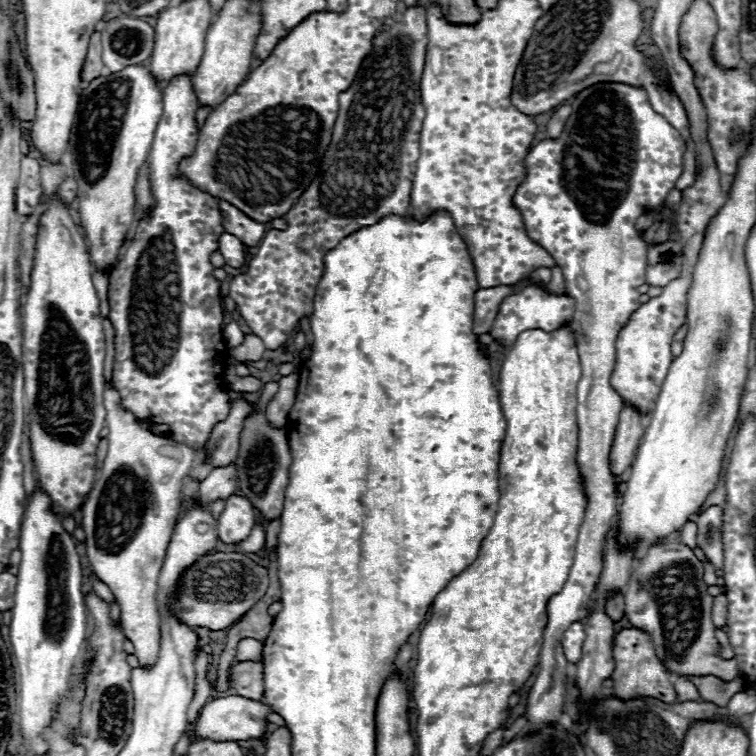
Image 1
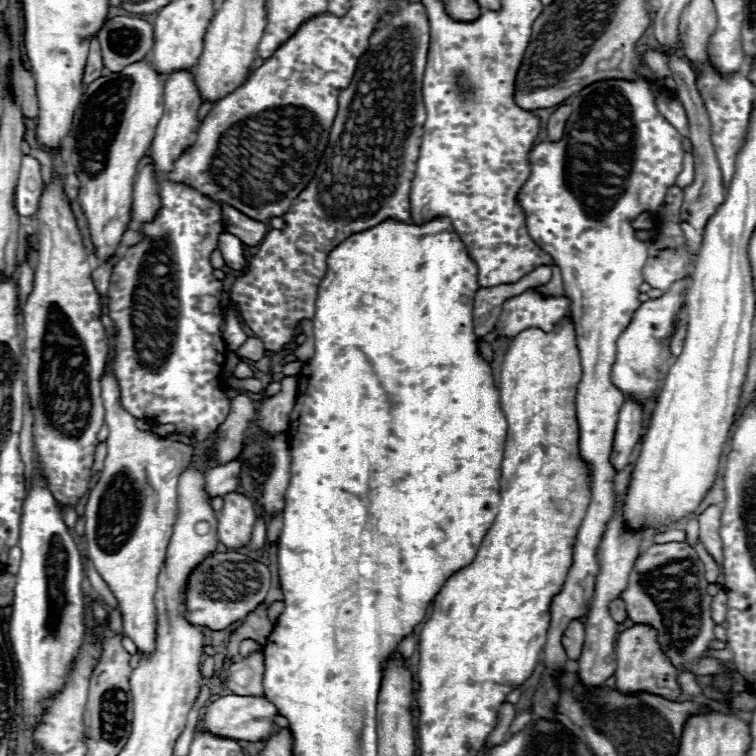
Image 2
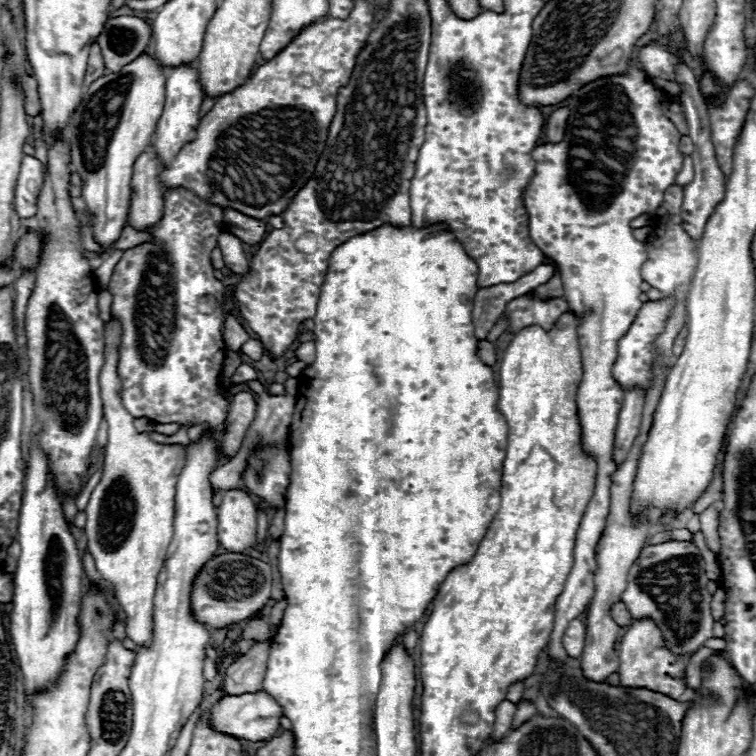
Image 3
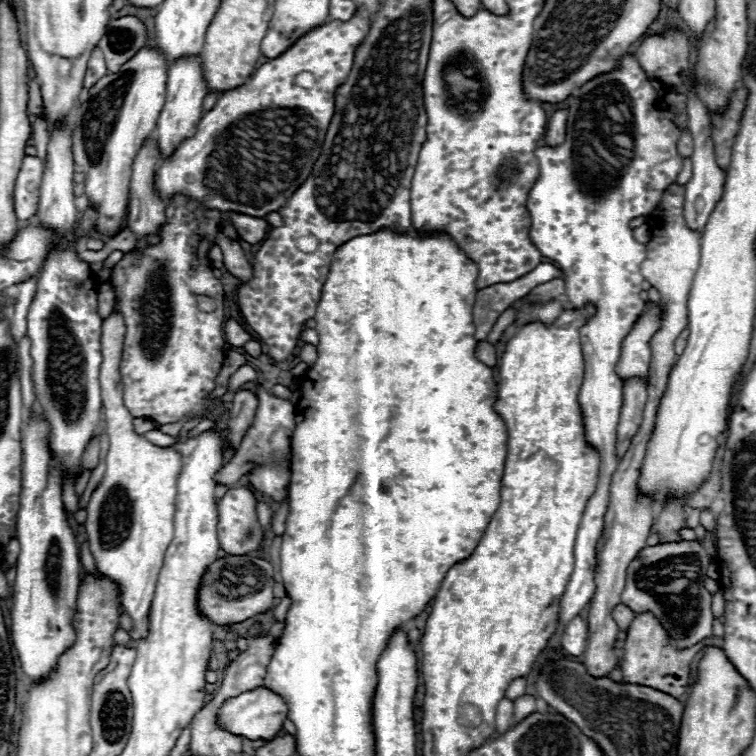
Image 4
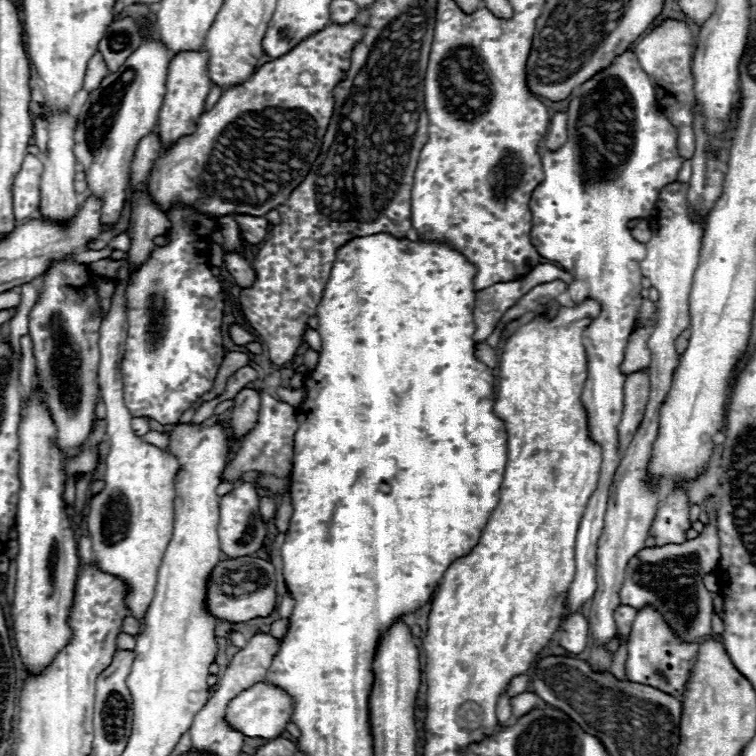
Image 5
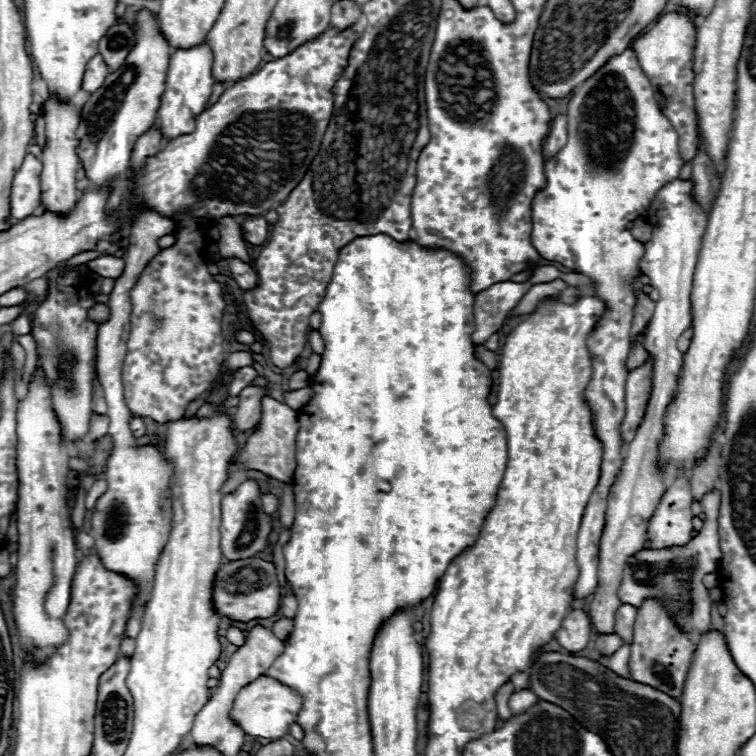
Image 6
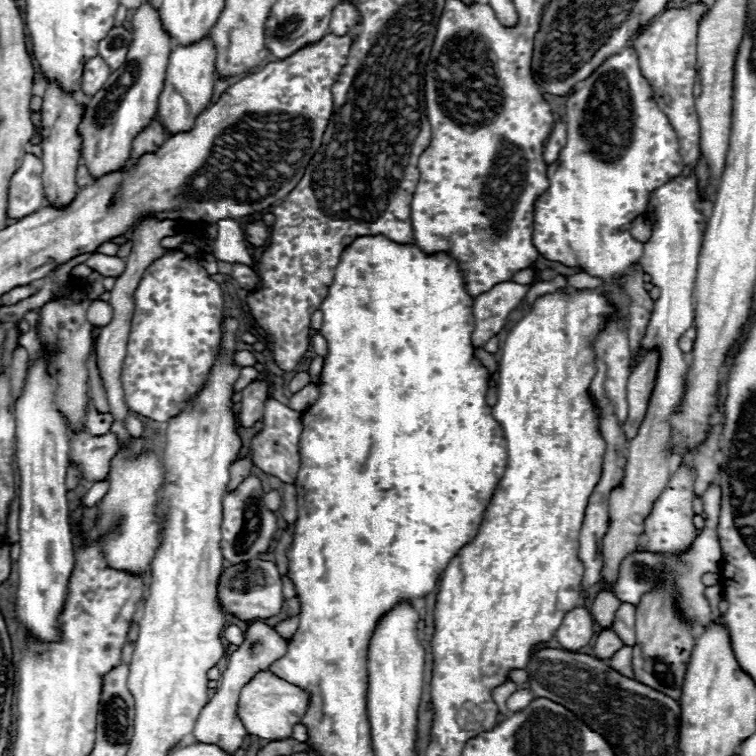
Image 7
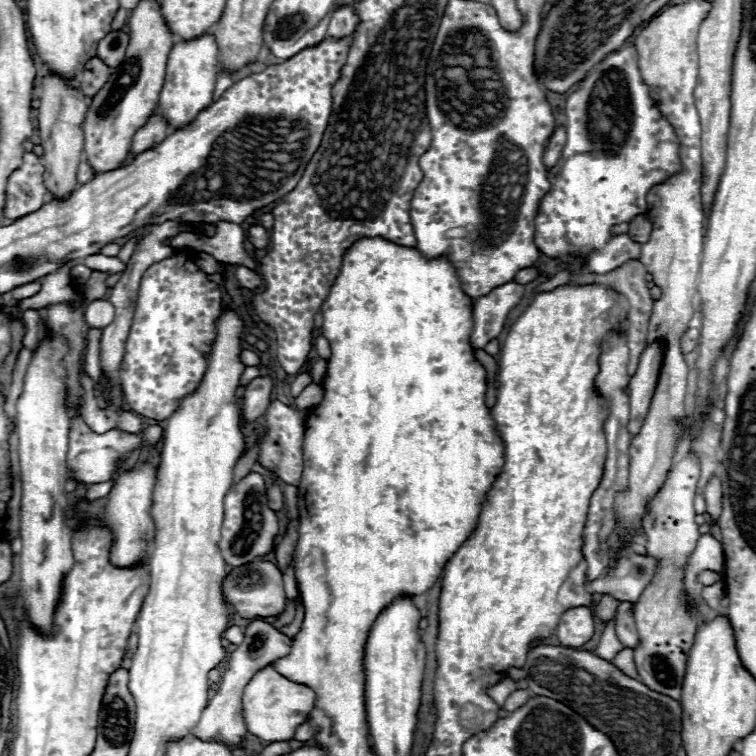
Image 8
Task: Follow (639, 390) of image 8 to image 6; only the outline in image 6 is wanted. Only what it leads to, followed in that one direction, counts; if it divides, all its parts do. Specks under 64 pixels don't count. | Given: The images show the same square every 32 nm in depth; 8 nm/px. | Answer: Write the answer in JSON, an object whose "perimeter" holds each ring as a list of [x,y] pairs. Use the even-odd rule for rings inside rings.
{"perimeter":[[[650,356],[646,360],[646,364],[642,364],[640,368],[636,368],[628,374],[628,380],[626,380],[626,416],[624,416],[624,422],[620,426],[624,444],[628,444],[634,438],[638,424],[644,418],[648,398],[650,398],[650,388],[652,388],[652,380],[650,380],[652,372],[654,372],[654,358]]]}

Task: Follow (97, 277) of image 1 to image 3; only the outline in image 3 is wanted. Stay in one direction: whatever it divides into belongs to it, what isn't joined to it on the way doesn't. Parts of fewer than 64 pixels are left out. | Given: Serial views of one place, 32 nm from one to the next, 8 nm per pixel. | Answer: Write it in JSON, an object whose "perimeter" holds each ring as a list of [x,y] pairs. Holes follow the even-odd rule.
{"perimeter":[[[114,250],[104,259],[101,266],[93,271],[93,279],[98,290],[108,287],[113,269],[121,257],[122,251]]]}

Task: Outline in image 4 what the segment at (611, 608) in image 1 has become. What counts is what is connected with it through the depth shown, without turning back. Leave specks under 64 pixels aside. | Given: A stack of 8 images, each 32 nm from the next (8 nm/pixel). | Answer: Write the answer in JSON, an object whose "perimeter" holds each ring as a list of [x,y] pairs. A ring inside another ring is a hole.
{"perimeter":[[[618,604],[618,606],[614,608],[612,616],[614,616],[614,620],[616,620],[618,628],[620,628],[622,632],[628,632],[628,628],[630,628],[630,624],[632,624],[632,620],[634,620],[634,616],[636,616],[636,614],[634,614],[628,606]]]}

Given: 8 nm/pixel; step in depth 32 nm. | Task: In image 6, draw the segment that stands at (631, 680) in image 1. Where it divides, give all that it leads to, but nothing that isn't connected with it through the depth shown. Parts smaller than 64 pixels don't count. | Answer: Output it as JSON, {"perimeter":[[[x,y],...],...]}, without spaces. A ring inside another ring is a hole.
{"perimeter":[[[646,598],[638,608],[636,622],[634,622],[634,642],[630,644],[628,666],[630,666],[632,680],[638,680],[640,684],[650,684],[660,692],[680,698],[688,668],[692,664],[694,650],[696,650],[694,642],[686,632],[682,632],[682,628],[678,628],[678,624],[672,620],[664,604],[656,598]]]}

